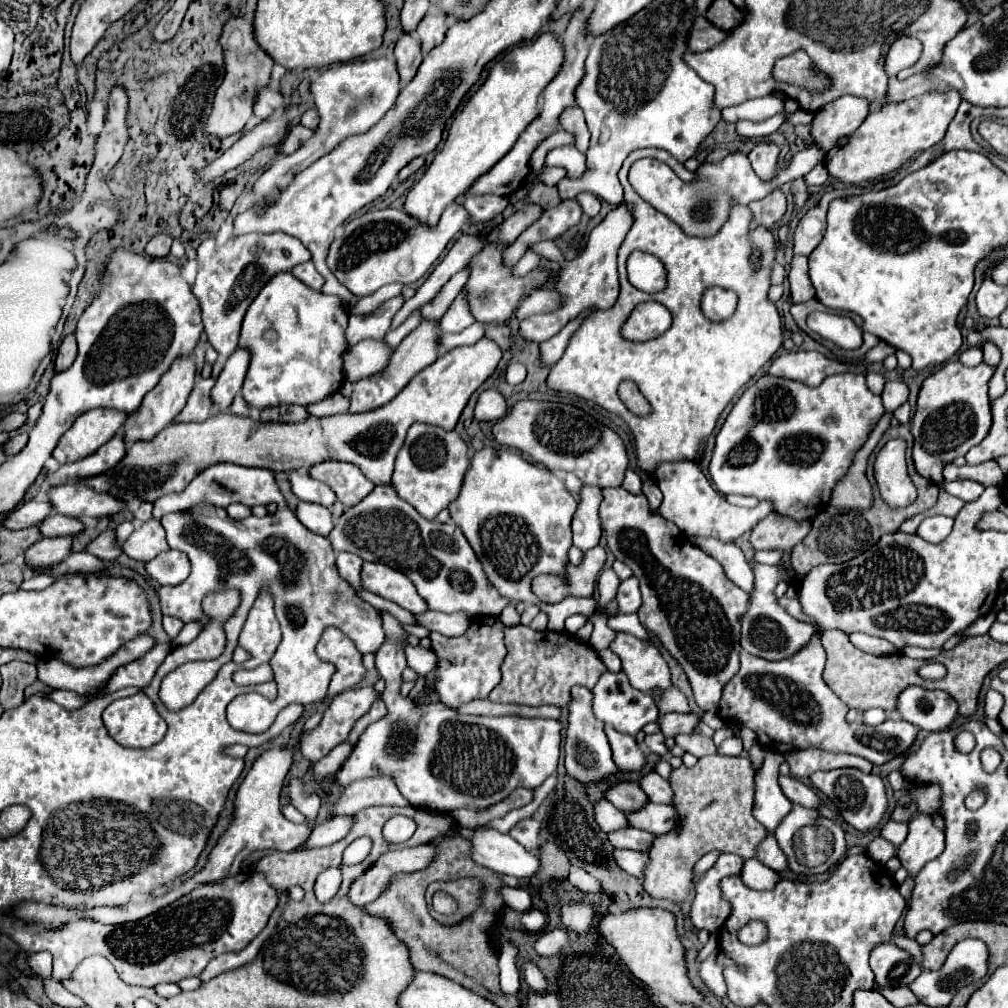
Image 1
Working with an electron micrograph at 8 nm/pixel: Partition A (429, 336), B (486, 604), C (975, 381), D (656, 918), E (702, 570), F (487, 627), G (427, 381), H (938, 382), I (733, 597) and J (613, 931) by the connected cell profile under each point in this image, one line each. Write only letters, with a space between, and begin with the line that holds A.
A
B
C H
D J
E I
F
G

